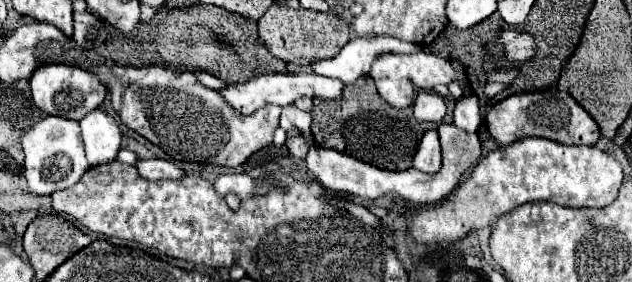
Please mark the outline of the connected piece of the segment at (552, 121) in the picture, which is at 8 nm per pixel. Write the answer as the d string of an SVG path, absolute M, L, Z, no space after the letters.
M558 89L518 93L496 103L486 115L486 127L498 145L510 145L522 137L546 137L566 145L594 145L600 137L596 121L566 93Z

